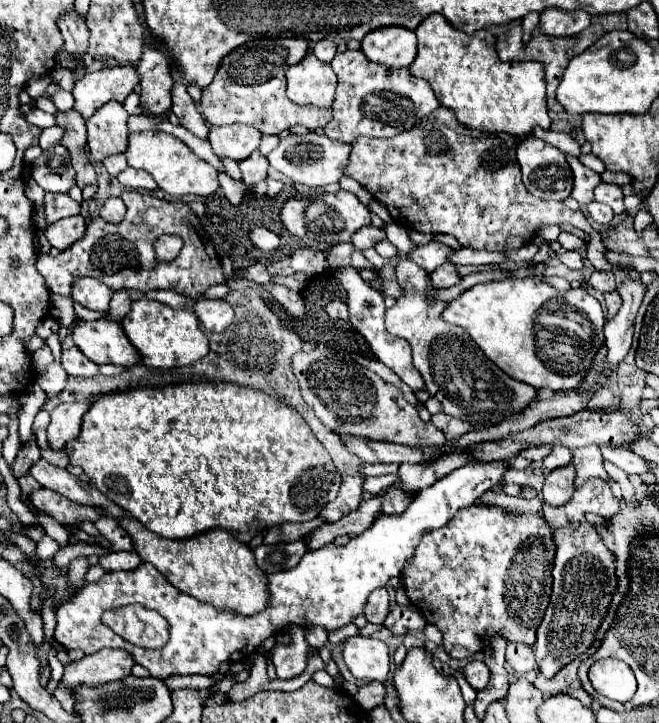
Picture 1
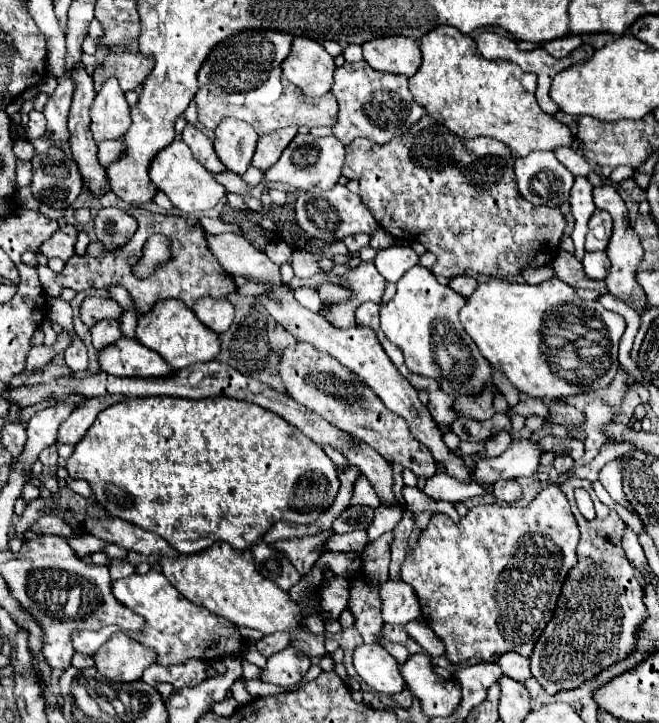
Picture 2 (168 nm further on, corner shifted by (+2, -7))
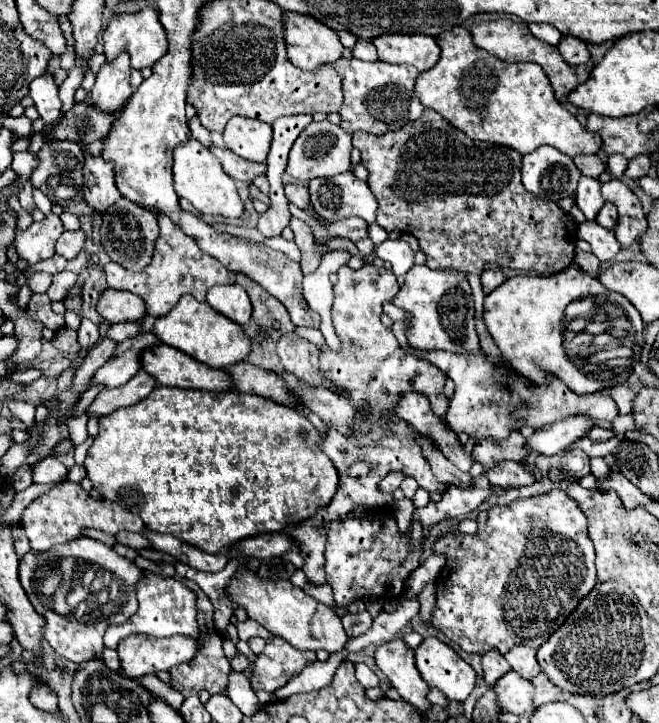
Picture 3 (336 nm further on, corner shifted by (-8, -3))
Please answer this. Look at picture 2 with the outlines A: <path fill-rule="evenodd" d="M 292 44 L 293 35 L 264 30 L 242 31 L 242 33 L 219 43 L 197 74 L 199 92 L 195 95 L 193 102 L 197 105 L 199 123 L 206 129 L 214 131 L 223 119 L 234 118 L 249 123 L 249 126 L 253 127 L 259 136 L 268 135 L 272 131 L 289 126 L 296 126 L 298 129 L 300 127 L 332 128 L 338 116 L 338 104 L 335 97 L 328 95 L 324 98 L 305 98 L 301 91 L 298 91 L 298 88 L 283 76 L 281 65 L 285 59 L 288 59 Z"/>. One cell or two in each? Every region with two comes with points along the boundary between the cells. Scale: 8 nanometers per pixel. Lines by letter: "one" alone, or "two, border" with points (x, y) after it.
A: one

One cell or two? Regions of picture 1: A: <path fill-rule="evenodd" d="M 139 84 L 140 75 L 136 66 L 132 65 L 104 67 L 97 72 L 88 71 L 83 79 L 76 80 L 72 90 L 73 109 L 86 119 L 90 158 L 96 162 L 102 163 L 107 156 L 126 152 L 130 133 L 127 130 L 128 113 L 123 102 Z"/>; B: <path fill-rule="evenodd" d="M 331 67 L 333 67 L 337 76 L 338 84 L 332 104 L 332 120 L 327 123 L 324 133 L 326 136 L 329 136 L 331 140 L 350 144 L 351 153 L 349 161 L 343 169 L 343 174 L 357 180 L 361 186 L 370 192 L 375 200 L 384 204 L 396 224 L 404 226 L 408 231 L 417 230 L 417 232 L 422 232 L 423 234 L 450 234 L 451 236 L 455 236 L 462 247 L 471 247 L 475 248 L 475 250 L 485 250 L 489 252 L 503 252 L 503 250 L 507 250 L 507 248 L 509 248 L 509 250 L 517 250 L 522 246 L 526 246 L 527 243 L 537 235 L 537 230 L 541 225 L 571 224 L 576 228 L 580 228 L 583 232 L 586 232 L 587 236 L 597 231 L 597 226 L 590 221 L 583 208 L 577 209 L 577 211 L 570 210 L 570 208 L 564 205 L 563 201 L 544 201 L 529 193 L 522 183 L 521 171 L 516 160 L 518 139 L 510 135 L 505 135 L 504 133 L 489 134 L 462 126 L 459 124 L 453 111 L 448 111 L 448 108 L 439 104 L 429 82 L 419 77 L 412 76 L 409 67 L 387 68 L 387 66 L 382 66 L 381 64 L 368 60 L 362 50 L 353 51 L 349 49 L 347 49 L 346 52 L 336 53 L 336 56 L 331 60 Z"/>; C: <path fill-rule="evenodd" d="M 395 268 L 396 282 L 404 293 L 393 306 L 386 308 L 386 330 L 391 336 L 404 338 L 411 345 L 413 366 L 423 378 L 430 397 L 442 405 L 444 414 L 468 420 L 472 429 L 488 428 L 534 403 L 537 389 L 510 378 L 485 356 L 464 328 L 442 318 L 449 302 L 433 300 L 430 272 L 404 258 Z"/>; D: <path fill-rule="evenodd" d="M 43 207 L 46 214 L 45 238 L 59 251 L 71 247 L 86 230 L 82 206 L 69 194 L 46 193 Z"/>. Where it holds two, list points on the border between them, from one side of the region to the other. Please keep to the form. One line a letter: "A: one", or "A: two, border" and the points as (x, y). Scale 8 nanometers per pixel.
A: two, border (122, 103), (115, 99), (109, 100), (86, 119)
B: two, border (439, 104), (428, 115), (407, 130), (390, 137), (361, 135), (350, 145)
C: one
D: two, border (81, 212), (57, 219), (47, 225)

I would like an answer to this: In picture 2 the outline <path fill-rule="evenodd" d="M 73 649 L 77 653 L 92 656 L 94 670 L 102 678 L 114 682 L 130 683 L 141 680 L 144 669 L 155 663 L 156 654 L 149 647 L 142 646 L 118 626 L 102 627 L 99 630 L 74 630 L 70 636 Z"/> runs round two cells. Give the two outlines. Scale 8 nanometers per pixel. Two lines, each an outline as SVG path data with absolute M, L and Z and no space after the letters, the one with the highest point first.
M114 625L99 630L74 630L71 632L70 639L75 652L92 656L119 630L120 628Z
M119 630L92 655L92 659L94 670L102 678L130 683L141 680L144 669L155 663L156 654L149 647L135 641L124 630Z

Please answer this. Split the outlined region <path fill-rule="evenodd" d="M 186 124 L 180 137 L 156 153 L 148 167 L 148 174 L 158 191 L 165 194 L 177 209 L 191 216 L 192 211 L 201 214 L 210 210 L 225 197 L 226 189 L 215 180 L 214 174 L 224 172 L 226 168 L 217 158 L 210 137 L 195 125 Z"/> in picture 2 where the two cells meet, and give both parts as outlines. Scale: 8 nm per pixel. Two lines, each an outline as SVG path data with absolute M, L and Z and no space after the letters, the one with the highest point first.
M186 124L179 138L189 146L189 150L193 152L199 163L214 174L226 171L225 165L217 158L210 137L207 137L203 131L199 131L195 125Z
M179 137L156 153L148 167L148 174L154 187L165 194L177 209L189 216L193 215L192 211L201 214L210 210L226 195L225 187L215 180L214 173L199 163L189 146Z

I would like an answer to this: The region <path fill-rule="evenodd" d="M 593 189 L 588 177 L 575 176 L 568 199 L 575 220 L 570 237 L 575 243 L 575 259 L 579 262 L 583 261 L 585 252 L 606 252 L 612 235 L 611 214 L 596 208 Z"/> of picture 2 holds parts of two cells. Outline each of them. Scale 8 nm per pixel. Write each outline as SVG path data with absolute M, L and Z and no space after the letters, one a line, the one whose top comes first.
M575 176L573 188L571 188L570 203L571 213L574 217L575 229L570 234L573 243L575 243L575 259L583 261L585 255L584 245L588 232L588 222L595 211L595 203L592 197L594 186L589 182L588 177Z
M595 208L589 218L585 252L606 252L612 235L612 217L602 209Z

